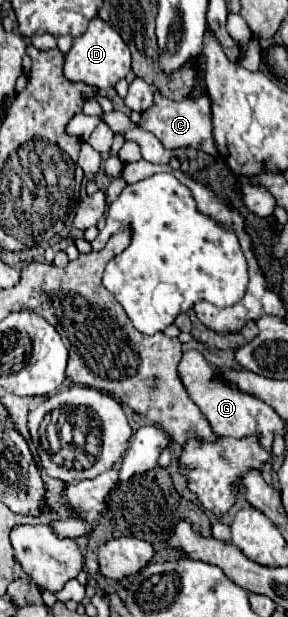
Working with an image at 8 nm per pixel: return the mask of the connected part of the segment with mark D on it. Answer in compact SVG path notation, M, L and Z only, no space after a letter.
M98 16L90 20L86 32L74 38L70 52L66 54L64 62L64 76L72 82L86 82L90 86L98 86L98 90L112 88L120 78L130 72L130 48L122 40L122 36Z

